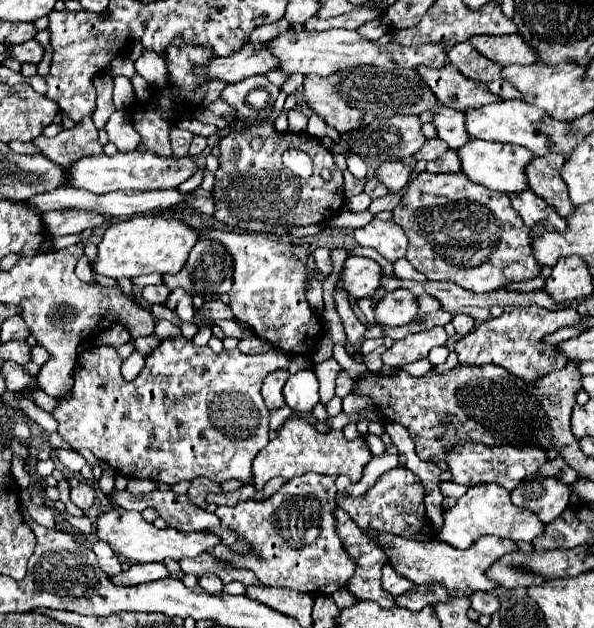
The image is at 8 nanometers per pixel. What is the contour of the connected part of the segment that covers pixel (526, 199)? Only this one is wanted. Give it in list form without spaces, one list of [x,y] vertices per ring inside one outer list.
[[[532,190],[510,192],[508,198],[512,202],[512,208],[520,214],[526,226],[534,226],[540,222],[546,224],[546,228],[556,228],[556,230],[566,228],[566,220],[560,218],[558,212],[550,204],[546,204],[546,200],[536,196]]]

